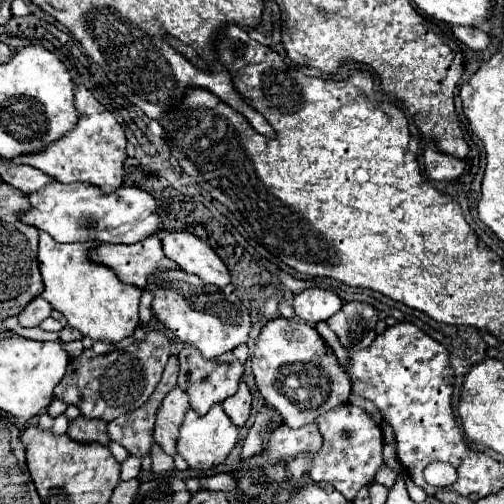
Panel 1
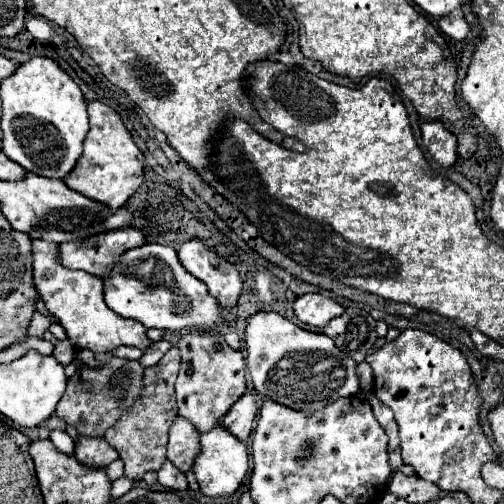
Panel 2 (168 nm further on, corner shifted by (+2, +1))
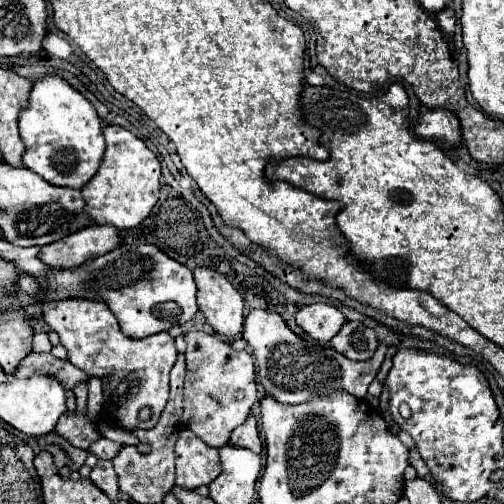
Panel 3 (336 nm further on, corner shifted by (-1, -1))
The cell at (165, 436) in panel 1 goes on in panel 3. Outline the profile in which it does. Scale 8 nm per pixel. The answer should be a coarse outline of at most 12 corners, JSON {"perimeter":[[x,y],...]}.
{"perimeter":[[183,428],[175,444],[185,490],[219,476],[219,452]]}

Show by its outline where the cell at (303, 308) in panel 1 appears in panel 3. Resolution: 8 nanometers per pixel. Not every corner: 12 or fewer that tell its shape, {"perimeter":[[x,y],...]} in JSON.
{"perimeter":[[329,304],[301,306],[297,326],[329,342],[345,316]]}

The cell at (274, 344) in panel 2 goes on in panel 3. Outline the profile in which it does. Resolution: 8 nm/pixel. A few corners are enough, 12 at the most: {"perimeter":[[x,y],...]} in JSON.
{"perimeter":[[251,310],[243,340],[283,404],[337,388],[363,400],[387,356],[349,360]]}

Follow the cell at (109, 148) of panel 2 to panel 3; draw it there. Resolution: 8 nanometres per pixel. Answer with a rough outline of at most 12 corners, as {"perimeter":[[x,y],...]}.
{"perimeter":[[105,126],[101,168],[81,190],[95,224],[139,226],[159,200],[157,156]]}

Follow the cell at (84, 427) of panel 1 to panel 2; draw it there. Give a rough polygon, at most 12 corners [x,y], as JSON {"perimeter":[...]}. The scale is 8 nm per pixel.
{"perimeter":[[78,436],[74,456],[82,464],[108,466],[118,452],[104,438]]}

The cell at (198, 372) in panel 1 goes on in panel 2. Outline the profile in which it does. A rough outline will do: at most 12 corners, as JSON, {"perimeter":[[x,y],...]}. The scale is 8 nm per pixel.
{"perimeter":[[222,334],[178,340],[178,414],[198,432],[246,392],[244,354]]}

